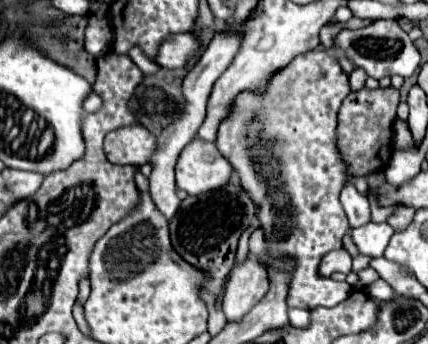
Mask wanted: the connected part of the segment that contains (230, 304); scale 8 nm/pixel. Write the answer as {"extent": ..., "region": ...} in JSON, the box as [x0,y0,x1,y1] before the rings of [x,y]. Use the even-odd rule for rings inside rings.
{"extent":[224,258,268,322],"region":[[[246,258],[242,264],[236,264],[230,272],[228,284],[226,284],[226,292],[224,292],[224,314],[228,318],[228,322],[240,320],[250,308],[254,308],[254,304],[258,304],[262,300],[262,296],[268,292],[268,272],[266,266],[256,260],[256,258]]]}

